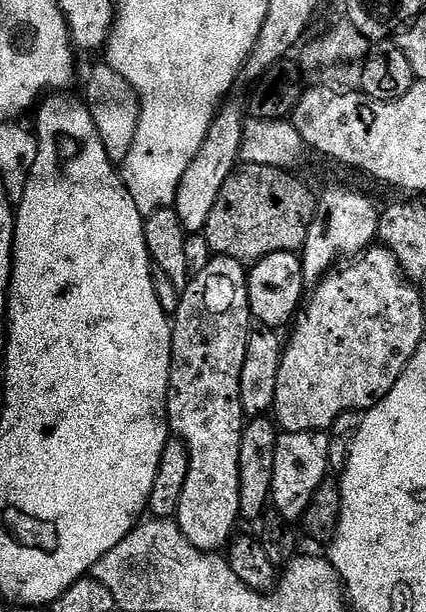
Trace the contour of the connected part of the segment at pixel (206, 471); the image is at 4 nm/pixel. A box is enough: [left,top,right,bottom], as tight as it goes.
[167,256,253,553]

